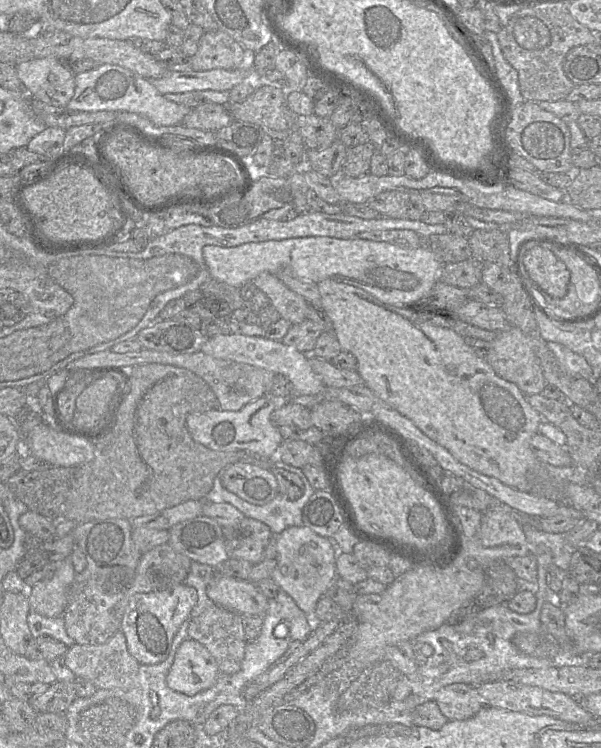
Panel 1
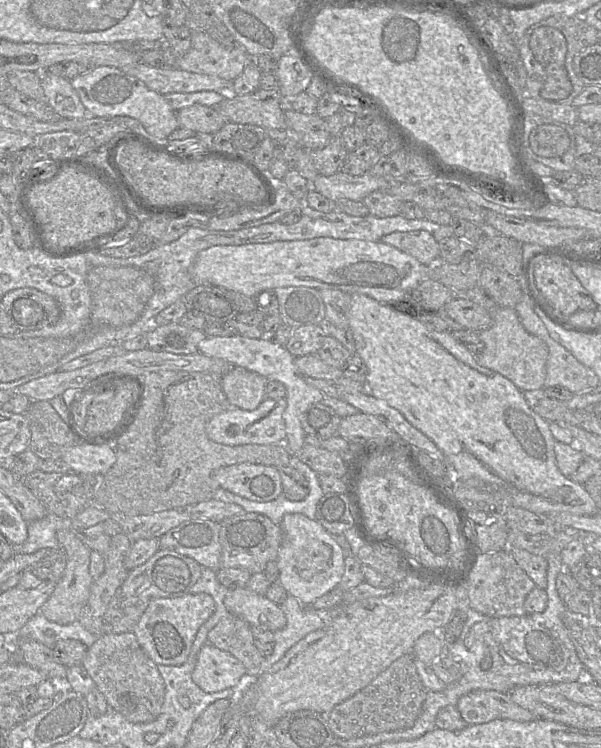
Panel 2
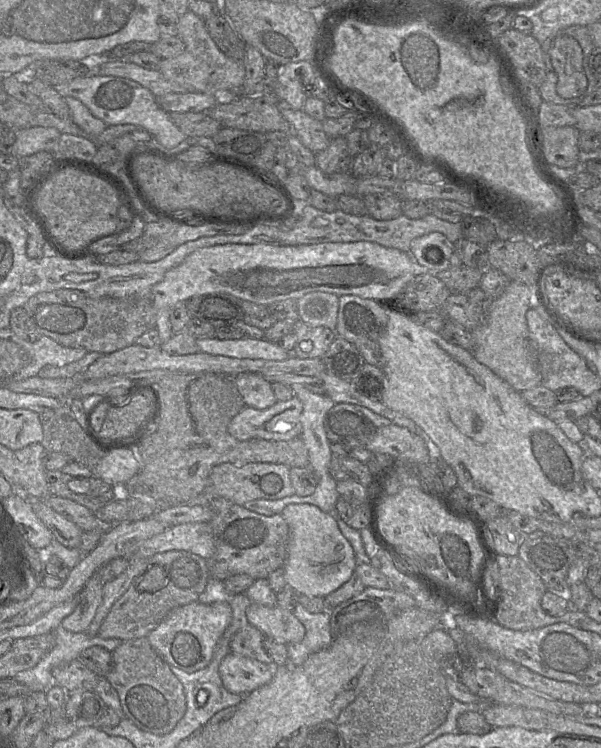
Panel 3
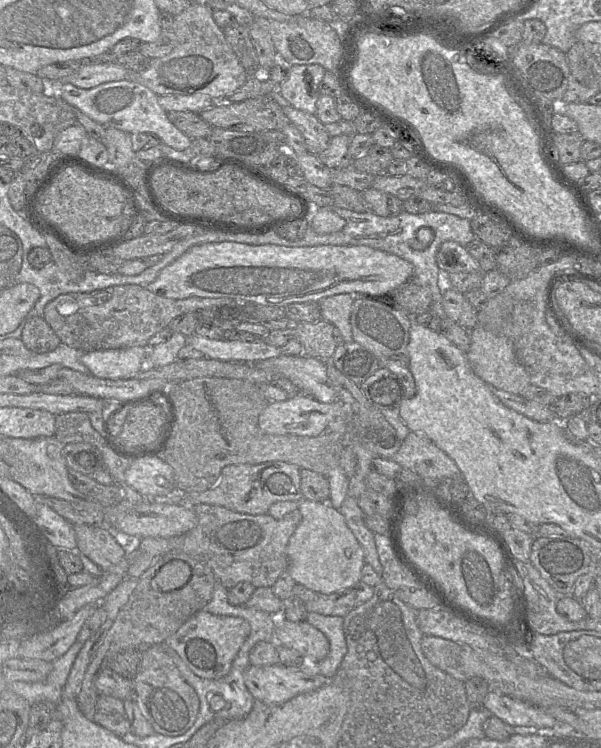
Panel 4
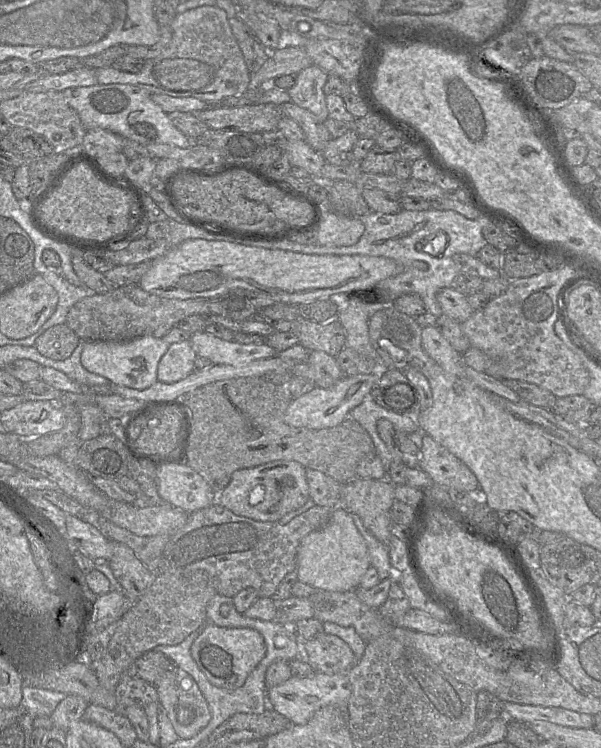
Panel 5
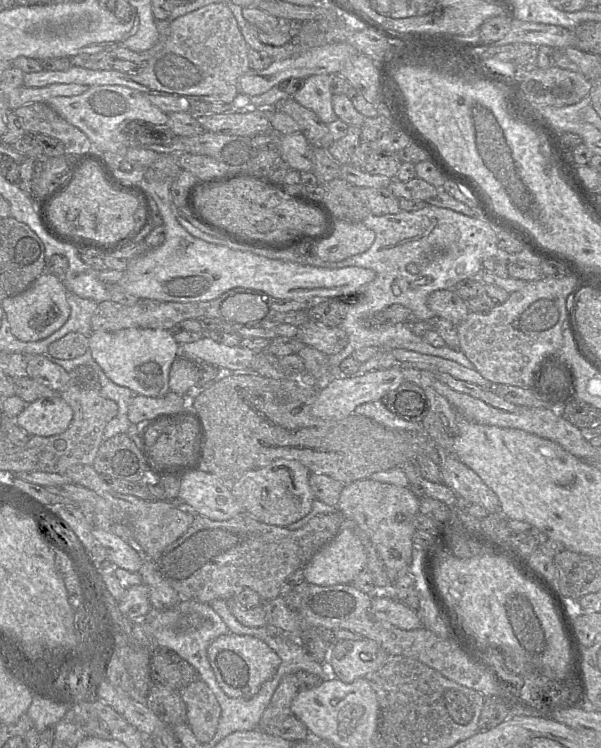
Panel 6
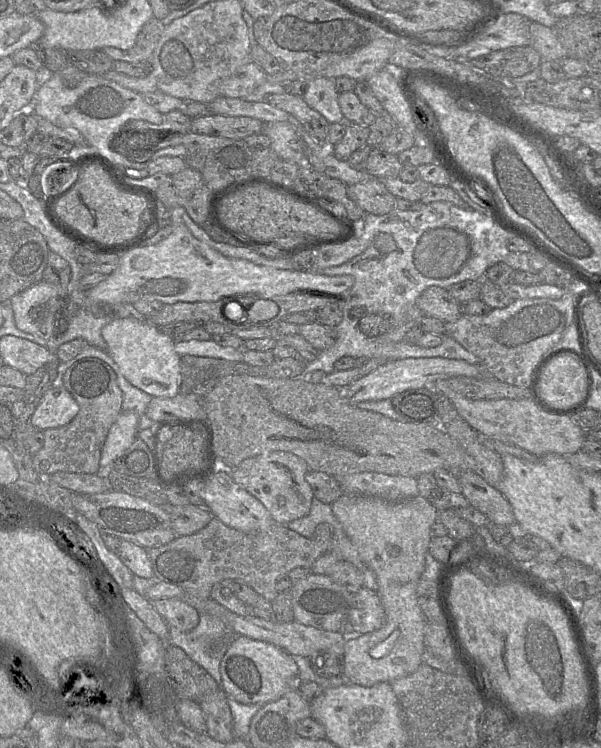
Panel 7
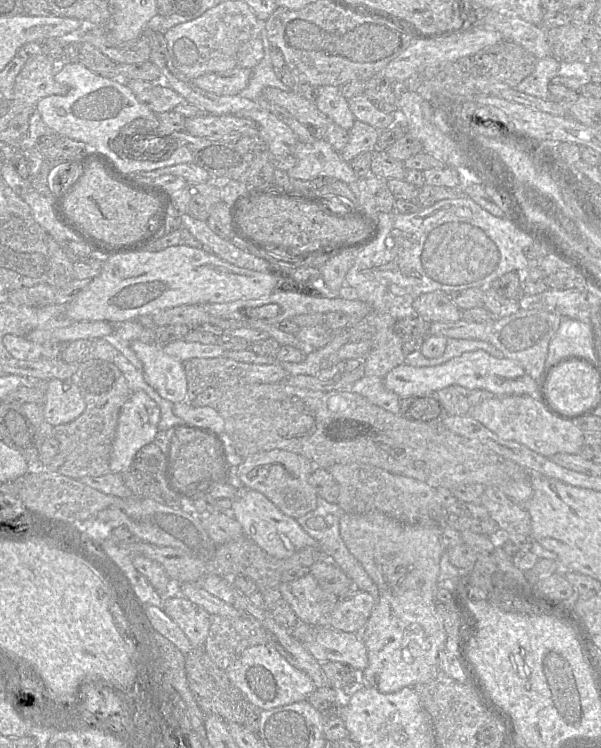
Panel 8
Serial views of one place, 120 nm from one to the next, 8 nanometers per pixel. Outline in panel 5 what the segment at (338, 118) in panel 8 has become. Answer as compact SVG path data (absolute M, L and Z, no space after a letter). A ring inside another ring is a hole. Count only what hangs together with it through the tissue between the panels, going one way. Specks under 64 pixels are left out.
M311 65L297 75L296 83L287 90L291 101L313 113L320 121L326 121L329 113L323 91L328 74L316 65Z

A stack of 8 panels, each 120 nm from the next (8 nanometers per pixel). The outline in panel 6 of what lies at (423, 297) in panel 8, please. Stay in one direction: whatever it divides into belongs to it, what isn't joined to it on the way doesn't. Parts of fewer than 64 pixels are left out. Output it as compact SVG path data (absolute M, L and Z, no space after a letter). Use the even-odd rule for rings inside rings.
M454 289L433 291L427 297L427 306L435 315L455 325L464 321L470 312L466 300L462 299Z

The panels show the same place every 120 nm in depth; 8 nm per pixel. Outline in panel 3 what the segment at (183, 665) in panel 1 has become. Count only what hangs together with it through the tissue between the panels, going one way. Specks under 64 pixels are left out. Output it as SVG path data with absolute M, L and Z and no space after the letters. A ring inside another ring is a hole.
M230 652L222 659L219 674L227 691L247 695L271 681L275 666L279 665Z

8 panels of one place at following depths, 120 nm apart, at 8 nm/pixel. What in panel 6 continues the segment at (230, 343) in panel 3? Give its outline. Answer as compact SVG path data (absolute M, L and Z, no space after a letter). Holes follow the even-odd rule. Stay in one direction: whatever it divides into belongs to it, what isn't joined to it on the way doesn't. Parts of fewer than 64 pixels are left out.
M211 338L179 345L181 355L196 356L226 373L250 372L255 352L241 346L230 347Z

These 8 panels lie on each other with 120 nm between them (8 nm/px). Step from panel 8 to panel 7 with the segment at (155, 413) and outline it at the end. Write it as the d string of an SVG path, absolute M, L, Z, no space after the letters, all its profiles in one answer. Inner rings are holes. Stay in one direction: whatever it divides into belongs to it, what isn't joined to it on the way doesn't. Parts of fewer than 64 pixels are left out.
M122 411L110 427L104 442L100 469L97 473L107 478L113 468L113 463L119 458L137 438L139 430L139 415L133 411Z

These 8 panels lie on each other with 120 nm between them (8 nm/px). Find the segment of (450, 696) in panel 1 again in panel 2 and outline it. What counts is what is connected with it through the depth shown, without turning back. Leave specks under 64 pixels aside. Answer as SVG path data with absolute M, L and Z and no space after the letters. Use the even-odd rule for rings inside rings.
M476 690L459 698L456 706L468 725L488 723L497 719L530 722L538 719L530 711L514 703L506 693Z

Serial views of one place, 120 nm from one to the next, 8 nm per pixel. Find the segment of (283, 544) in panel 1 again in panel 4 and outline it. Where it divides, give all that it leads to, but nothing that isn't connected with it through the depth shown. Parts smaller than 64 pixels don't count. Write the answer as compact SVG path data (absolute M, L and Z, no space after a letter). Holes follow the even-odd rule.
M302 500L298 507L302 519L287 545L290 576L318 594L331 594L361 581L365 565L364 550L340 511L328 502Z

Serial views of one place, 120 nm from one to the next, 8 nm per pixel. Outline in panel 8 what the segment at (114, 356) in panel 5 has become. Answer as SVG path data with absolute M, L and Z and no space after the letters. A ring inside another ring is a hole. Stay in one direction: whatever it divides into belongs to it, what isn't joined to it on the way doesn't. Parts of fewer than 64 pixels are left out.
M134 340L131 348L142 364L145 382L173 404L187 401L187 380L183 362L167 354L157 342Z

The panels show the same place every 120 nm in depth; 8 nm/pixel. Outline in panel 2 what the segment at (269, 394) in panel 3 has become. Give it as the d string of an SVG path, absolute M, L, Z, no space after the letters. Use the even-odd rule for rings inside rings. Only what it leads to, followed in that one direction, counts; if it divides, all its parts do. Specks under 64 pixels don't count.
M233 367L221 377L221 387L231 407L255 410L266 398L267 379L242 367Z

